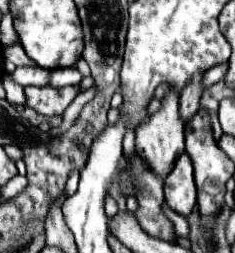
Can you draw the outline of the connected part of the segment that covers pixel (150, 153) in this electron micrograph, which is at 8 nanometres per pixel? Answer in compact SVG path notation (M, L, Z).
M170 88L166 98L162 100L162 108L154 112L152 118L148 118L146 124L142 124L136 130L136 154L150 166L152 172L156 172L156 176L166 178L174 168L174 158L178 158L182 152L184 152L184 122L178 116L178 96Z

